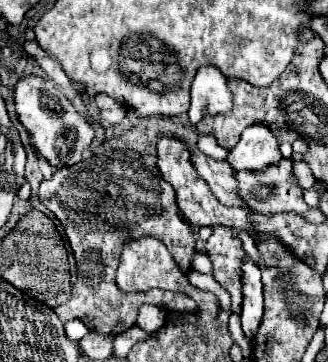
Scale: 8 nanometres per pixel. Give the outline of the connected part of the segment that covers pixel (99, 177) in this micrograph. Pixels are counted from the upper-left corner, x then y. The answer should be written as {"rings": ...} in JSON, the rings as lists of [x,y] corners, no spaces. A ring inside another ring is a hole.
{"rings":[[[113,148],[105,154],[93,154],[91,158],[81,160],[75,166],[65,166],[65,168],[57,170],[51,180],[43,180],[41,188],[39,188],[39,198],[41,198],[41,202],[45,202],[45,206],[49,206],[51,202],[57,202],[57,204],[63,206],[63,208],[57,210],[55,216],[63,222],[69,244],[71,244],[71,248],[75,252],[75,260],[77,260],[79,278],[73,284],[73,296],[71,296],[71,300],[67,300],[65,304],[55,308],[55,312],[61,316],[63,322],[67,322],[71,318],[81,318],[89,326],[91,332],[117,336],[123,330],[135,326],[137,312],[139,312],[141,304],[153,304],[153,306],[159,306],[161,310],[181,312],[181,314],[199,312],[195,300],[191,300],[183,292],[169,292],[169,290],[151,288],[147,292],[135,292],[133,294],[133,292],[119,290],[119,286],[115,282],[119,256],[131,240],[147,238],[147,236],[157,238],[157,240],[165,240],[167,250],[171,250],[171,256],[179,264],[179,270],[185,272],[185,274],[189,274],[193,270],[191,260],[197,254],[195,234],[193,234],[189,222],[179,214],[173,186],[167,184],[167,180],[163,180],[161,172],[155,164],[151,164],[151,166],[147,164],[147,158],[143,154],[133,152],[133,150],[121,150],[121,148]]]}

